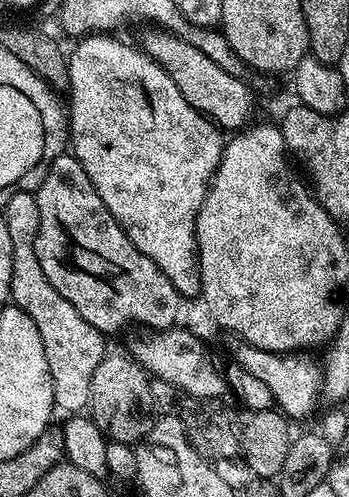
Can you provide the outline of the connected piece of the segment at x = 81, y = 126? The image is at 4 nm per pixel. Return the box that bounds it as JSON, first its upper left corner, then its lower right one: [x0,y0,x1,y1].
[68,35,226,298]

